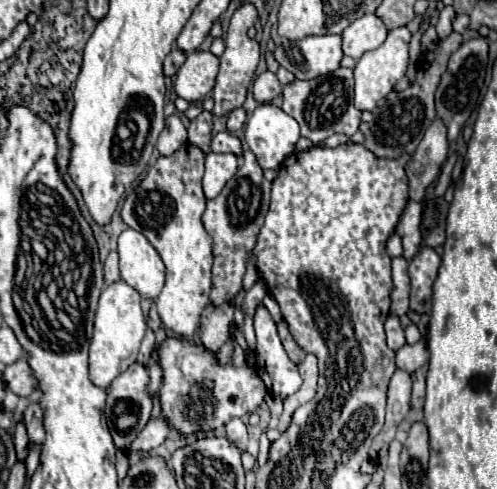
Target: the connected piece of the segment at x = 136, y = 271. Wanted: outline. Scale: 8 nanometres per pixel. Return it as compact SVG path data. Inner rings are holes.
M126 229L118 237L118 253L122 279L144 299L156 299L164 287L166 267L150 241L142 233Z

